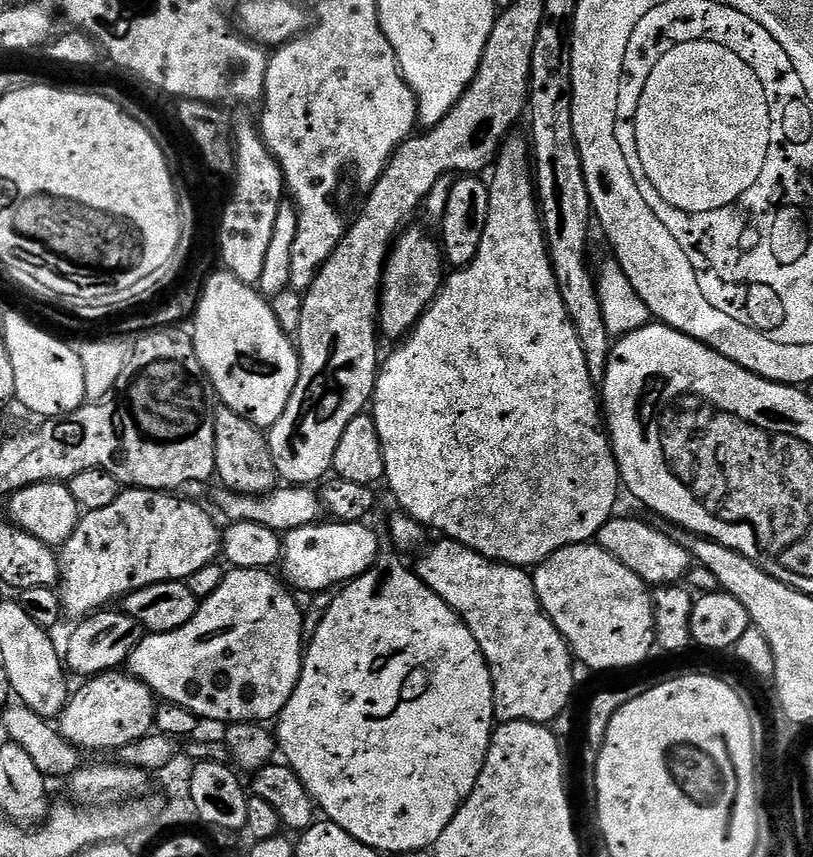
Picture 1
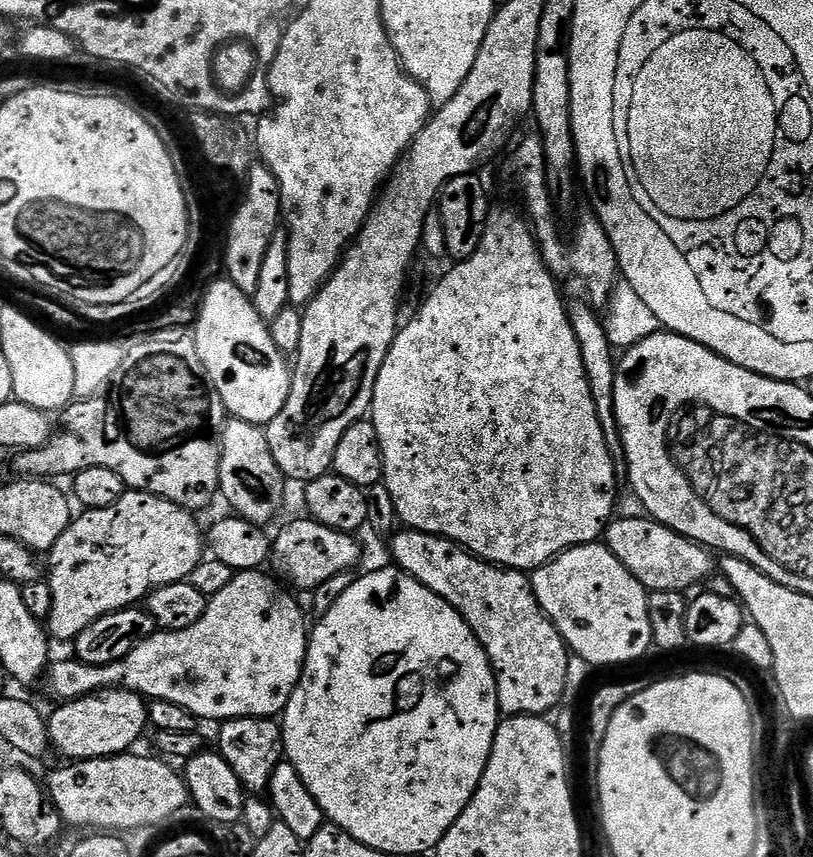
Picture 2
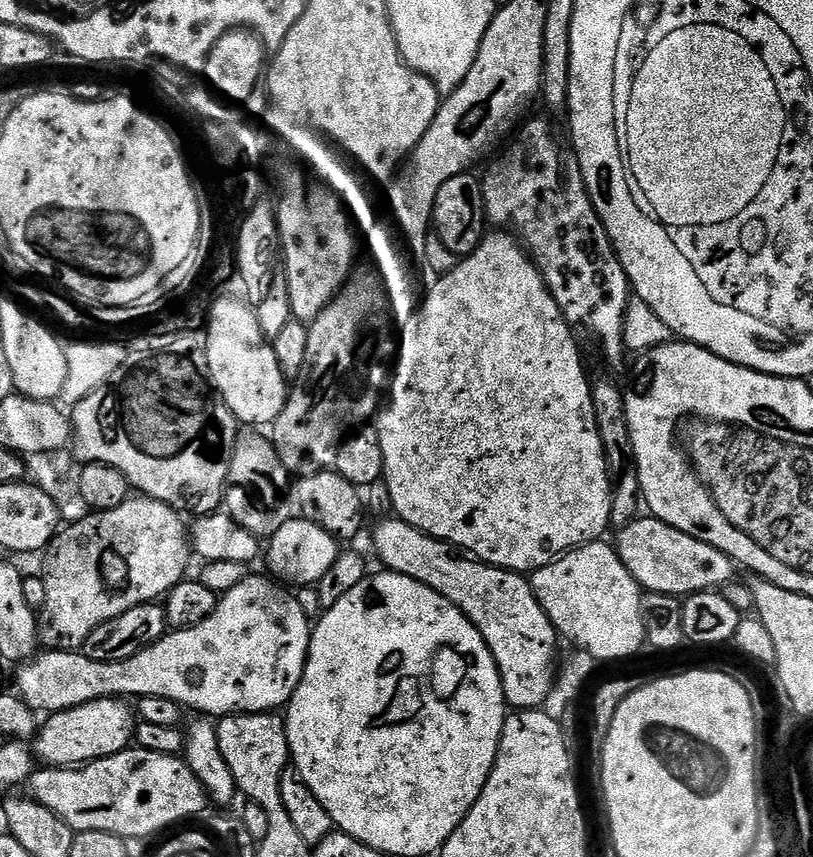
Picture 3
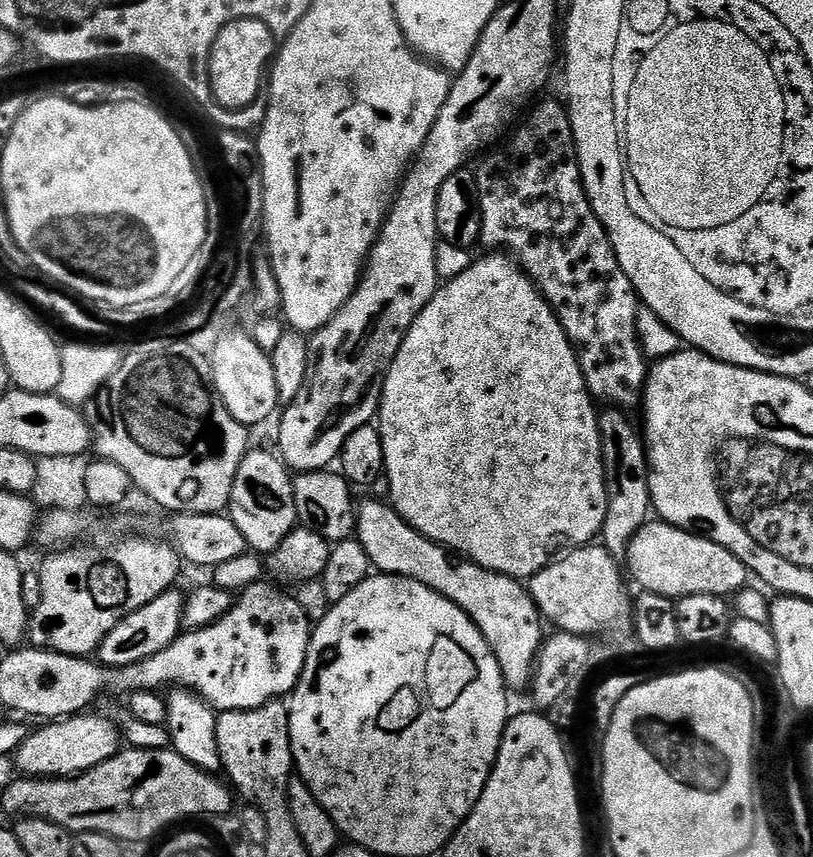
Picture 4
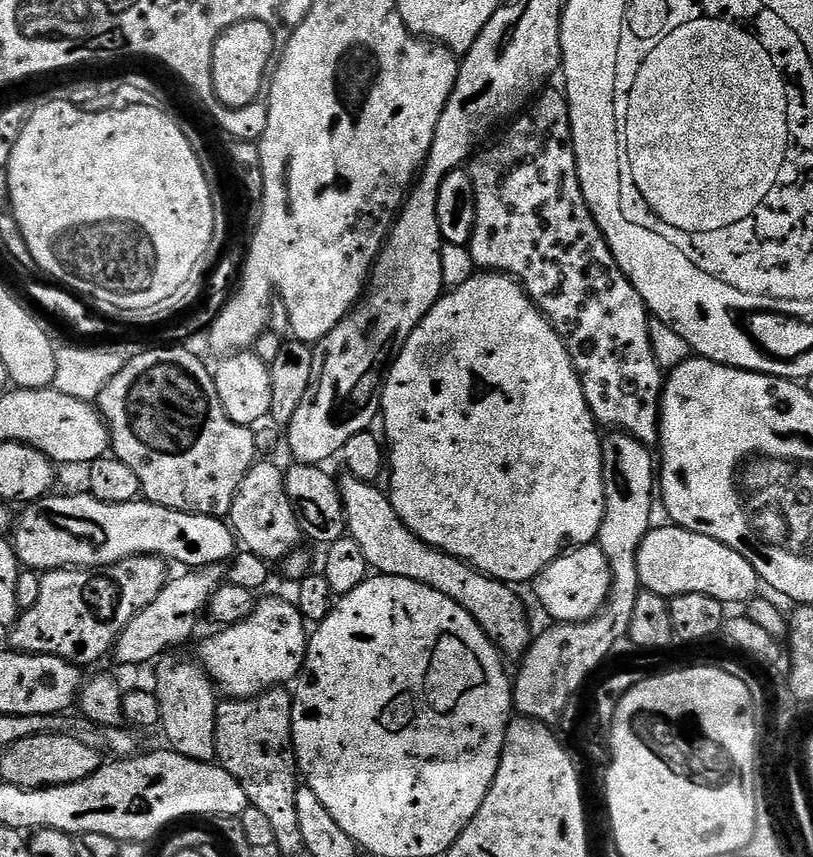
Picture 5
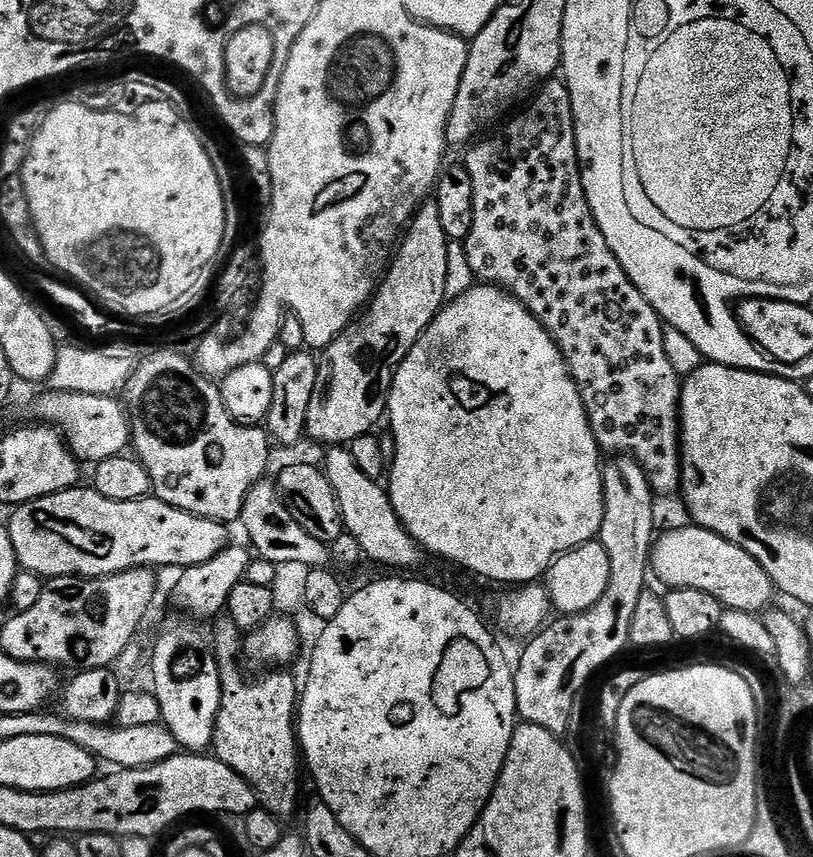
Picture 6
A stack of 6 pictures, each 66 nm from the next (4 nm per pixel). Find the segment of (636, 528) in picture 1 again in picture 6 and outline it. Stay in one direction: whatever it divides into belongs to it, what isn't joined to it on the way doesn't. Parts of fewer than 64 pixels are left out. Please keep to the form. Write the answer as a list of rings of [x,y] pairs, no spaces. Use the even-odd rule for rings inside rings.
[[[687,526],[676,528],[653,543],[650,572],[665,585],[665,589],[689,588],[690,590],[706,590],[706,594],[714,594],[725,609],[733,612],[750,612],[760,614],[773,603],[774,589],[772,579],[758,566],[742,546],[734,546],[726,538],[714,534],[705,528]]]

